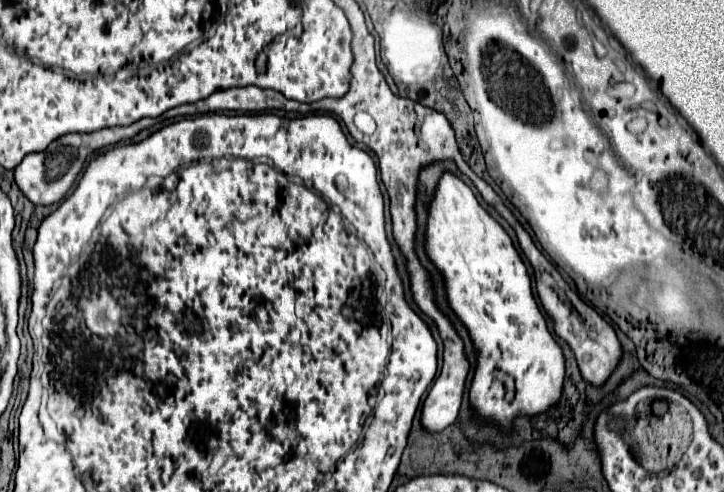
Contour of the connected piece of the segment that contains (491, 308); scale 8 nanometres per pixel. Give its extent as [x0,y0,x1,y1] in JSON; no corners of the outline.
[426,173,564,429]

